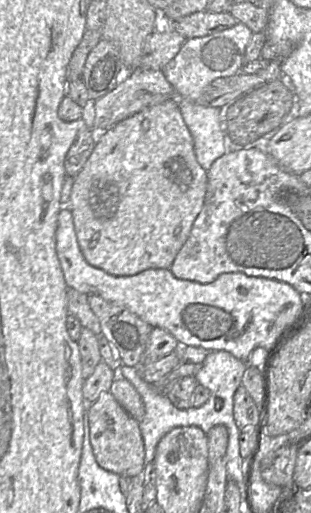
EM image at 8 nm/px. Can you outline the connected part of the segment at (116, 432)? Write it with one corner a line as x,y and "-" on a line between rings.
109,391
89,405
90,441
98,465
119,476
135,477
144,470
145,448
139,422
134,419

